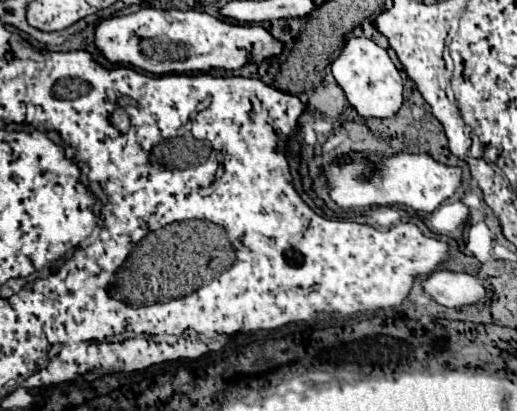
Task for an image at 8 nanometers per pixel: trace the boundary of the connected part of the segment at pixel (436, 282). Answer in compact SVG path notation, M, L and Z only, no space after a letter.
M433 271L423 279L423 289L443 307L465 307L475 305L485 297L485 287L479 279L467 273Z

